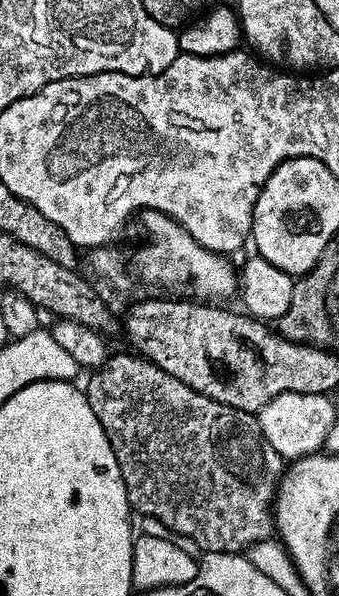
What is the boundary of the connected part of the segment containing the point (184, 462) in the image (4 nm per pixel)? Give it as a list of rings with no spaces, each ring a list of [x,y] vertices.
[[[117,354],[110,355],[104,365],[96,369],[87,382],[84,389],[84,396],[89,402],[93,414],[101,422],[110,445],[113,446],[114,457],[121,469],[122,480],[125,482],[126,498],[130,503],[132,511],[138,515],[154,517],[164,524],[168,531],[175,531],[190,538],[202,549],[204,553],[242,553],[250,544],[270,539],[275,532],[274,515],[271,505],[274,501],[278,482],[282,479],[285,471],[285,461],[282,456],[273,450],[268,439],[260,432],[258,417],[254,413],[237,410],[235,407],[225,406],[223,403],[213,402],[211,398],[186,386],[180,379],[174,378],[160,370],[156,364],[150,363],[138,355]]]

